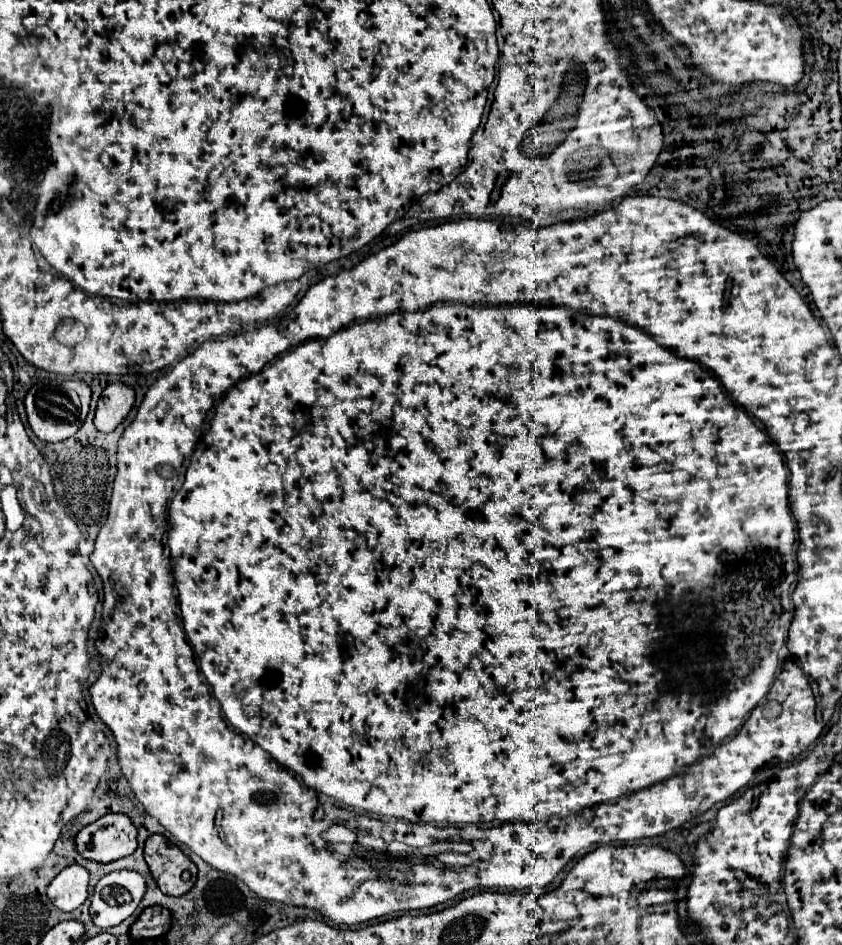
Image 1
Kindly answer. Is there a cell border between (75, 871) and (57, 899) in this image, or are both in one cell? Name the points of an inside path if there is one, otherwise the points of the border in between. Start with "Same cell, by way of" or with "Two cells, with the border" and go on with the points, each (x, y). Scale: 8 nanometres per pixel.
Same cell, by way of (66, 896)

